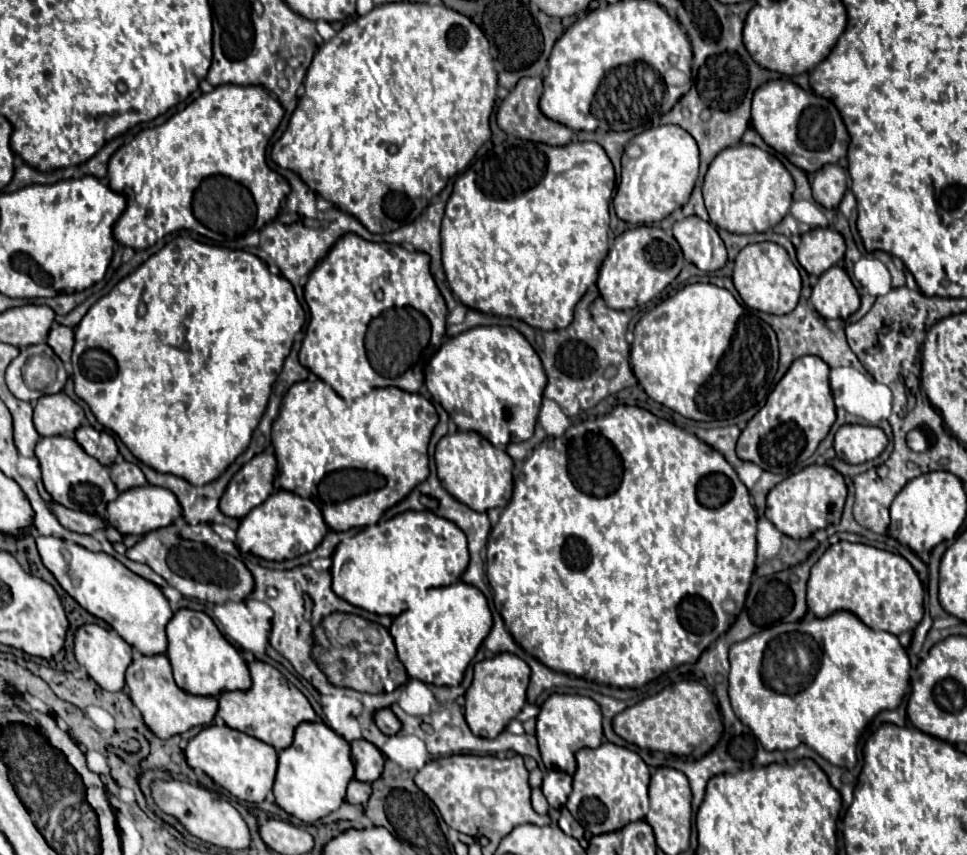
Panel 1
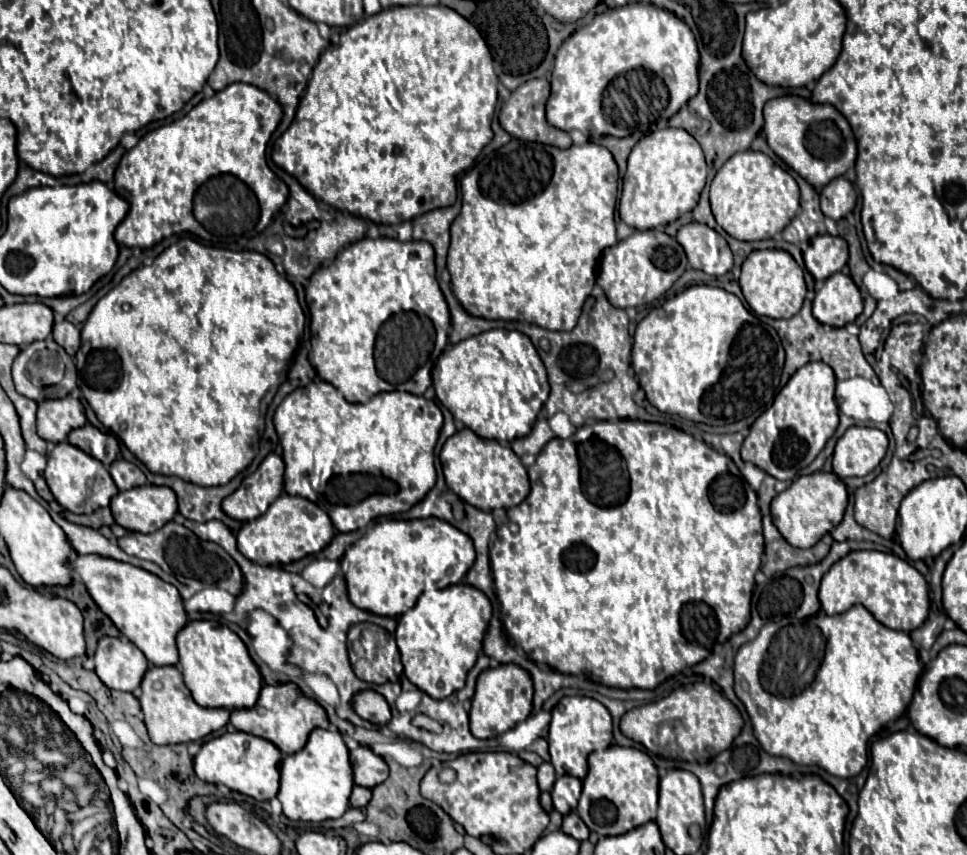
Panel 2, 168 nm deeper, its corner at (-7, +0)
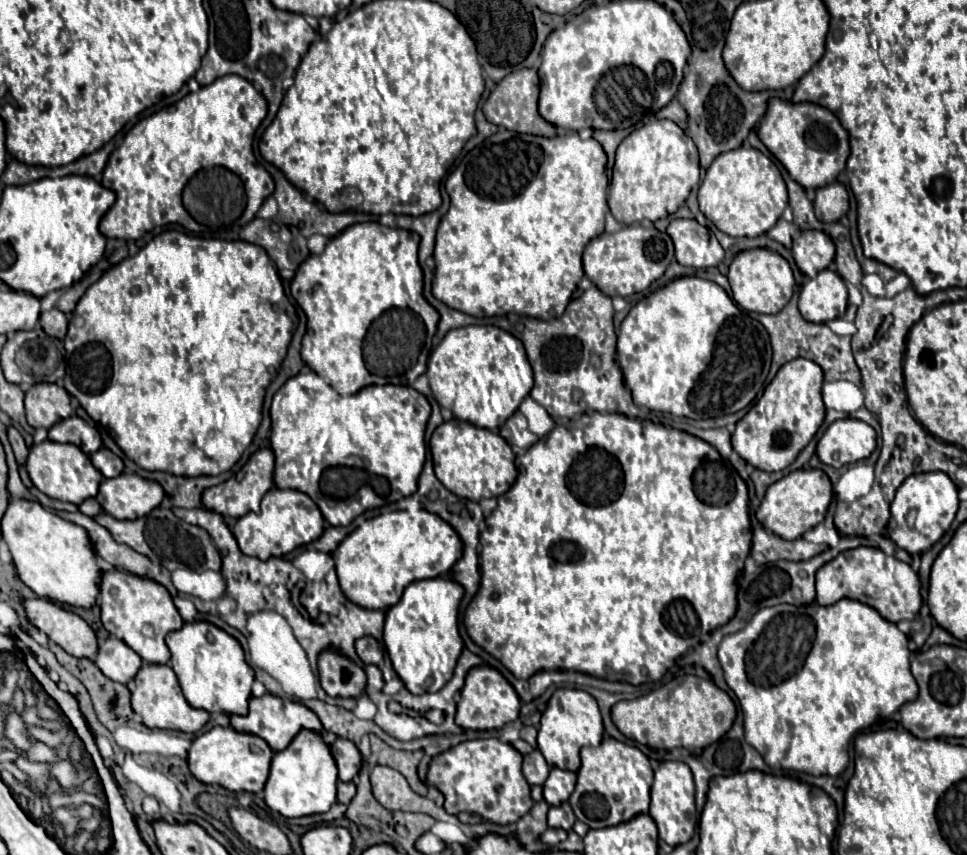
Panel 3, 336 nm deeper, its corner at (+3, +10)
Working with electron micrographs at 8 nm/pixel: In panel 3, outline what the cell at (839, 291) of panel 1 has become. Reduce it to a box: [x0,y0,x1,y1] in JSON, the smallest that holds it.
[798,270,848,324]

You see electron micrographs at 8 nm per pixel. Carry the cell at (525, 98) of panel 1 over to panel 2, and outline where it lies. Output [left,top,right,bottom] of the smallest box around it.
[498,78,572,148]

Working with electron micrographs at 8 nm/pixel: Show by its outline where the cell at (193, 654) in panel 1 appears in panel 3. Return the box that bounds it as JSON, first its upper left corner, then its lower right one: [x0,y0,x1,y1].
[166,620,254,714]

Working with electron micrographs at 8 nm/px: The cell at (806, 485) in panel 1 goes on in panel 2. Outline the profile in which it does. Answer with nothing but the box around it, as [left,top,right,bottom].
[772,472,848,548]

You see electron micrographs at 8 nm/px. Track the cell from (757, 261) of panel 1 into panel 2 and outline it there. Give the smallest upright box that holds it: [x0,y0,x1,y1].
[738,250,806,318]

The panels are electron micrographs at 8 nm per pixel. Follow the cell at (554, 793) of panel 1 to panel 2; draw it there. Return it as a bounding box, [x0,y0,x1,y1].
[552,776,582,814]

